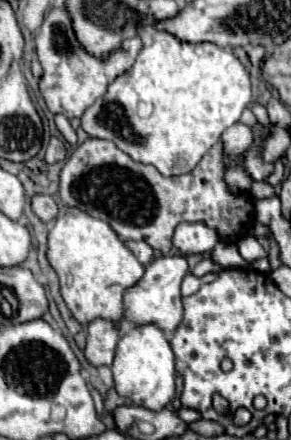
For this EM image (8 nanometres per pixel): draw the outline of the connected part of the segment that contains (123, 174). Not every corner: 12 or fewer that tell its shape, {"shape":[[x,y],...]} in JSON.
{"shape":[[86,139],[60,199],[120,239],[168,255],[180,223],[226,243],[254,225],[254,199],[224,181],[216,143],[162,177],[112,141]]}

